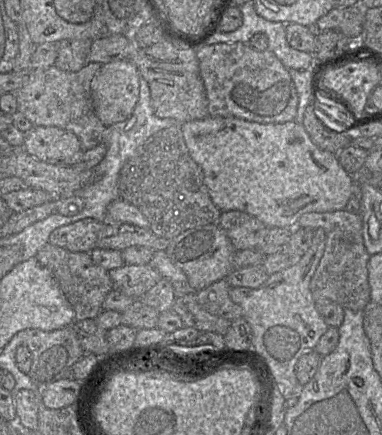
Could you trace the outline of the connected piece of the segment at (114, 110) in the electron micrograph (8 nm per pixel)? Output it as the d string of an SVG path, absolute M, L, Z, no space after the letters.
M130 60L103 64L91 82L93 108L105 127L129 118L138 102L140 74Z

